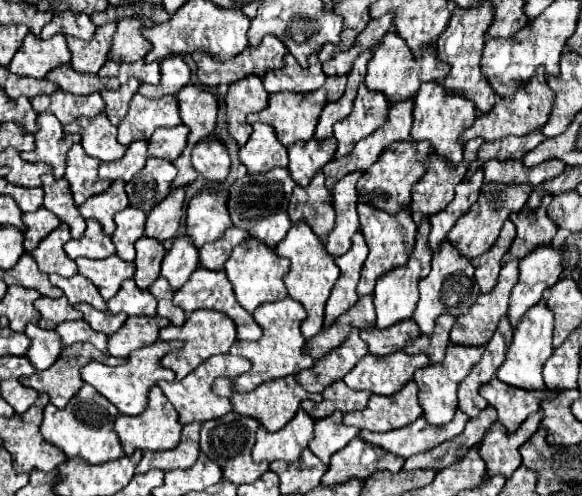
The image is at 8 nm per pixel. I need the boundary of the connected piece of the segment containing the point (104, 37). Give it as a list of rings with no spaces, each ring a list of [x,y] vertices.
[[[108,22],[108,24],[100,26],[94,32],[92,40],[88,40],[88,42],[74,38],[74,36],[66,36],[68,48],[72,50],[70,64],[74,66],[74,70],[96,74],[100,70],[100,66],[108,60],[114,30],[116,30],[116,22]]]

